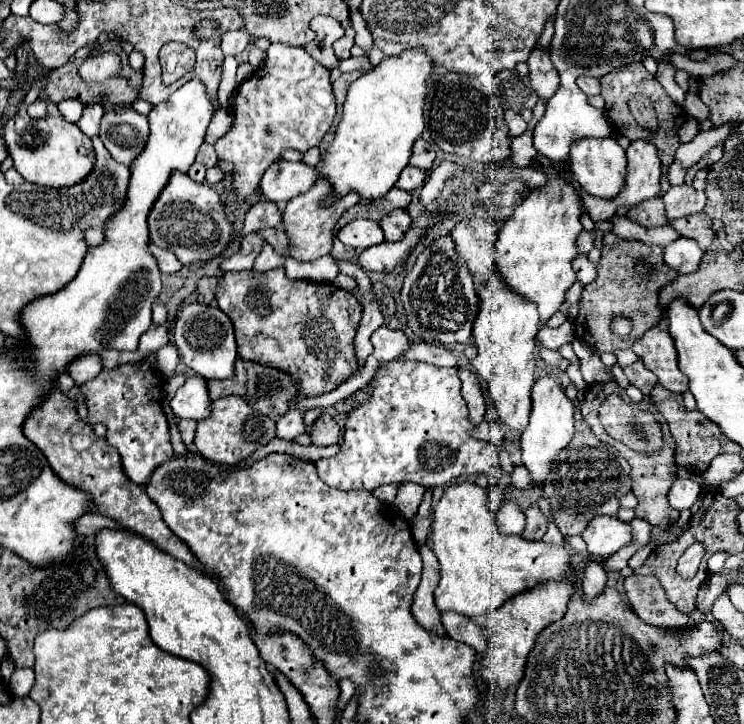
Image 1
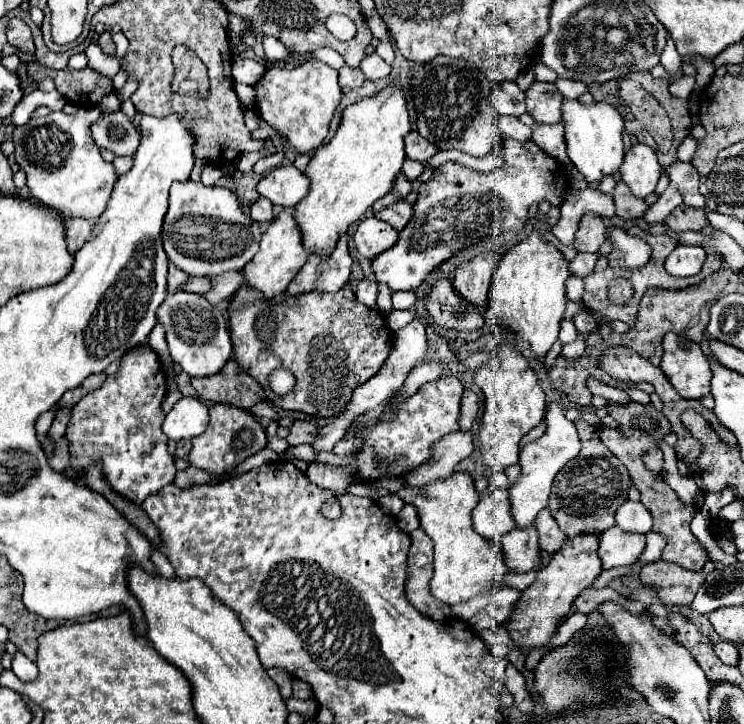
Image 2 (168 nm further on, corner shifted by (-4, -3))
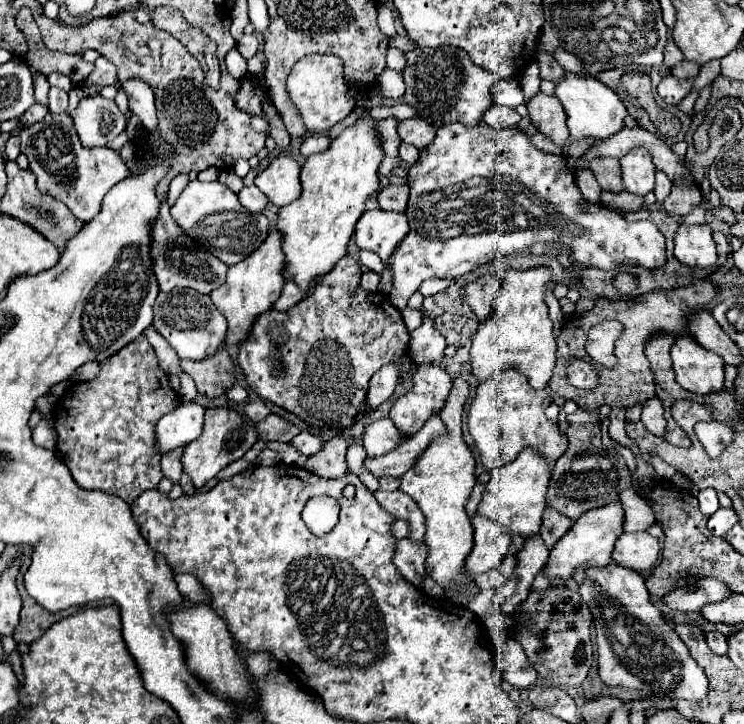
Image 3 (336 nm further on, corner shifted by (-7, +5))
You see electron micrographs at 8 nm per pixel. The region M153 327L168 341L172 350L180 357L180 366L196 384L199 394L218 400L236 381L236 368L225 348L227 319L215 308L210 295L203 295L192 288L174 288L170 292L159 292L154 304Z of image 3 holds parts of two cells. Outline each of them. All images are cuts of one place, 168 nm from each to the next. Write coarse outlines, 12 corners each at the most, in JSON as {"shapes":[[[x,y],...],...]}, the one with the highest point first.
{"shapes":[[[159,292],[153,327],[180,360],[225,348],[227,319],[210,295]],[[227,348],[202,361],[180,363],[198,393],[224,398],[237,384]]]}

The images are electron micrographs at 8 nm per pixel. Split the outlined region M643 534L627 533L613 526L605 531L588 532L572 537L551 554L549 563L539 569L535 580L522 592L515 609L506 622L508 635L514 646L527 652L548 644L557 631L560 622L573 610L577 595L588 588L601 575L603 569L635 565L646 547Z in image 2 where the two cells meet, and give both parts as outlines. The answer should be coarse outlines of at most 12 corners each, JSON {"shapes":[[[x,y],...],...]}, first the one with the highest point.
{"shapes":[[[613,526],[601,532],[603,569],[635,565],[643,534]],[[600,531],[551,554],[506,622],[514,646],[548,644],[601,575]]]}

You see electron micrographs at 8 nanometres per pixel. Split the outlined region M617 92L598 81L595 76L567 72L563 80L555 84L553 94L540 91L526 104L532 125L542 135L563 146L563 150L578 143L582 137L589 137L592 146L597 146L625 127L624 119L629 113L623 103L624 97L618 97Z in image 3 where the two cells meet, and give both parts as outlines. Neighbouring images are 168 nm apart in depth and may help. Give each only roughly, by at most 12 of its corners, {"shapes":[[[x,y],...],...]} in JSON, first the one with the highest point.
{"shapes":[[[587,73],[553,92],[567,115],[563,150],[625,127],[624,97]],[[555,94],[526,103],[532,125],[557,145],[568,140],[567,115]]]}

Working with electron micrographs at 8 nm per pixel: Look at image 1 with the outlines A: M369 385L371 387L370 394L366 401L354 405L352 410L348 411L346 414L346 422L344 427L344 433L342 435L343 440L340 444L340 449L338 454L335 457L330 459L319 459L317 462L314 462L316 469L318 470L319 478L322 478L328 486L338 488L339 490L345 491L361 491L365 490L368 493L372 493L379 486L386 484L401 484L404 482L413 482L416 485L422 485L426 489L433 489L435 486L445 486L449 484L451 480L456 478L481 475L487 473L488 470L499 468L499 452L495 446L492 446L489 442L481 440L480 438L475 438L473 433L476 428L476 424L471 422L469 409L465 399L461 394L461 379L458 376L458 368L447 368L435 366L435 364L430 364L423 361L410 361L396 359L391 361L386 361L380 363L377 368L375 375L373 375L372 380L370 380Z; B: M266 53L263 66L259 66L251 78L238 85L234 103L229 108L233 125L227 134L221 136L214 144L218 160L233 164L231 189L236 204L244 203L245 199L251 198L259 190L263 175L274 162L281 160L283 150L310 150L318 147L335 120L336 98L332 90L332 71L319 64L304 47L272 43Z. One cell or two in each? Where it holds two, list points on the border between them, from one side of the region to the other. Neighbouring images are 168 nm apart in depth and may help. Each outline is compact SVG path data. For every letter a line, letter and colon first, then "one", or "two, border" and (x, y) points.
A: one
B: one

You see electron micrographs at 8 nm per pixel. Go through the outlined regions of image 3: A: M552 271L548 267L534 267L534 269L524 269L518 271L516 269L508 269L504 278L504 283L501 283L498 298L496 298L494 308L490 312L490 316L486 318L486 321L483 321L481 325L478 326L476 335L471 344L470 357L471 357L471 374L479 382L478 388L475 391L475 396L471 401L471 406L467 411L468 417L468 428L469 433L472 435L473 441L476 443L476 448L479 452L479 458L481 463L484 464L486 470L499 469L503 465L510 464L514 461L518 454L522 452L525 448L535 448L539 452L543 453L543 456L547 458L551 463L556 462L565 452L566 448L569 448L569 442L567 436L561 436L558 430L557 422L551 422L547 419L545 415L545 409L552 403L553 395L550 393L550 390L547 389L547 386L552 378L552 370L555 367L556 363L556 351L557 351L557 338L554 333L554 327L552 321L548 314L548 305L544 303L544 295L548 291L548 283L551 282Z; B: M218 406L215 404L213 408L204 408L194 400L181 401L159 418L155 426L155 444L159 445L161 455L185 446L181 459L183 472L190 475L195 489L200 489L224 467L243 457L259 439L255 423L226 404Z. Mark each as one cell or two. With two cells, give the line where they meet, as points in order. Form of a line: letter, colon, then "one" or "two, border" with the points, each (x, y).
A: two, border (479, 382), (495, 373), (514, 367), (526, 378), (532, 387), (546, 389)
B: two, border (205, 408), (200, 434), (185, 446)

